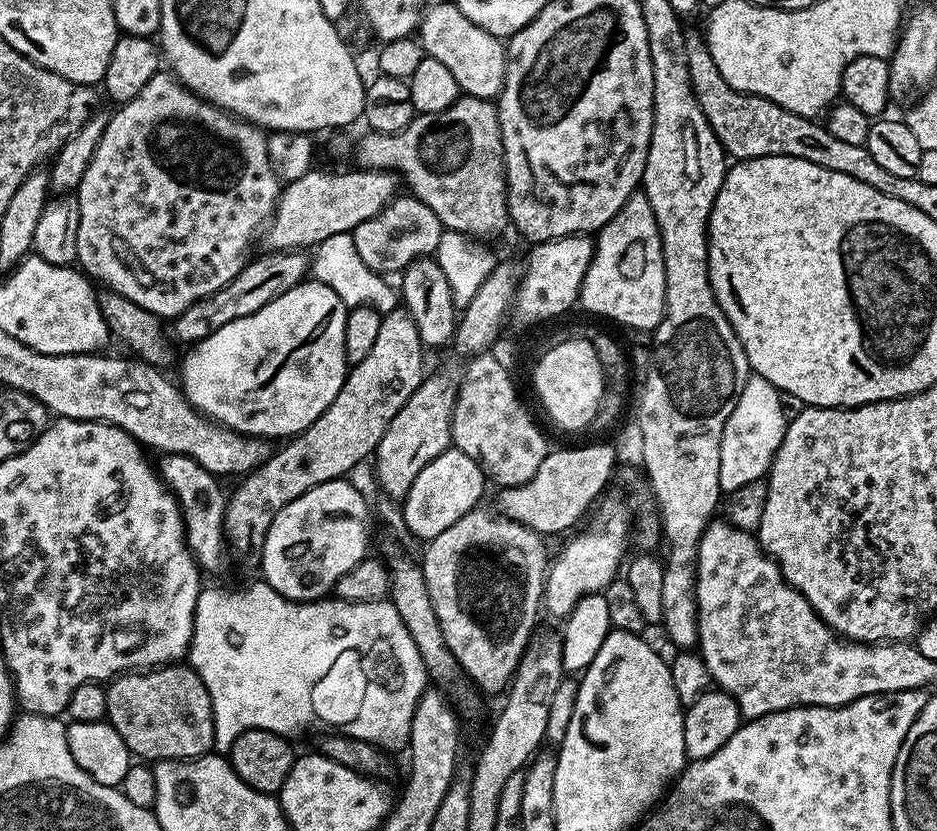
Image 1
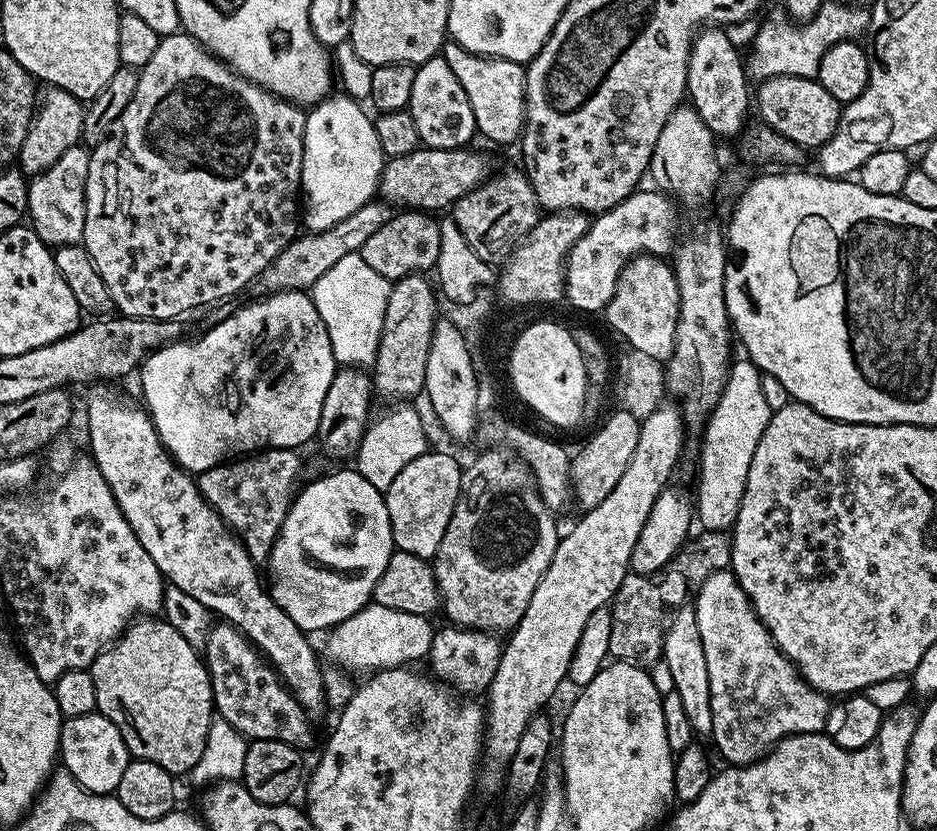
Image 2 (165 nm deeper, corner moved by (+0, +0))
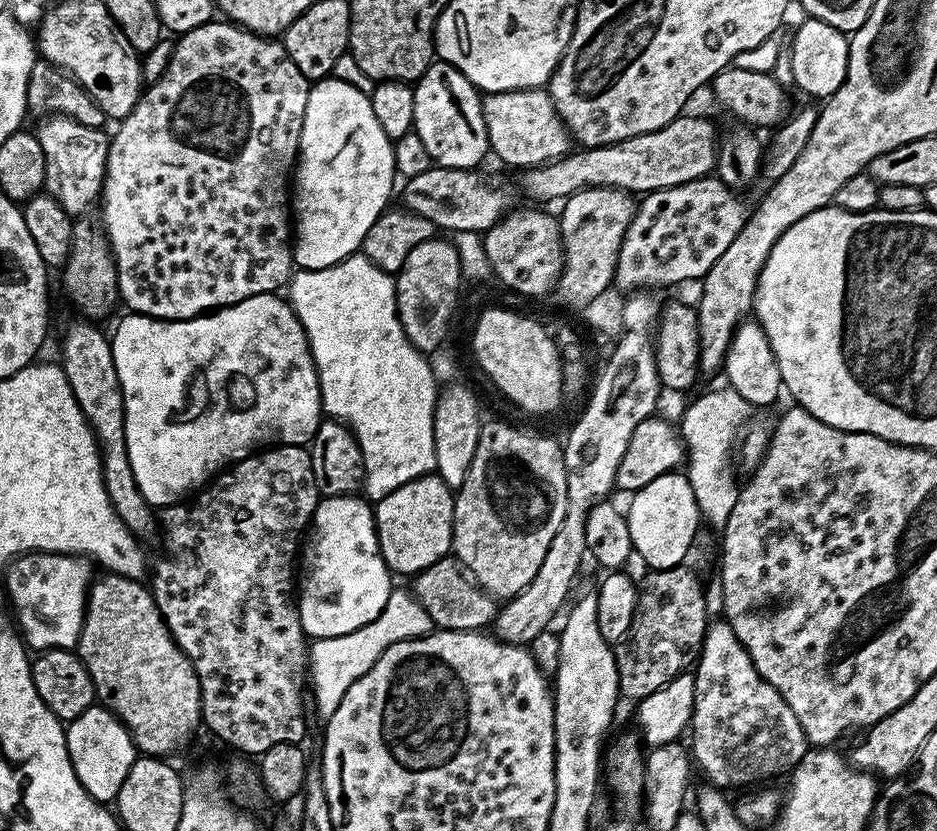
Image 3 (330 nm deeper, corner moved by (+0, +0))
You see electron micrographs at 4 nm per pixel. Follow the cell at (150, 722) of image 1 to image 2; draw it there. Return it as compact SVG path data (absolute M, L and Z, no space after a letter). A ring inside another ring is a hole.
M133 619L120 639L97 656L90 669L94 678L96 711L118 726L129 753L135 759L158 762L162 770L173 774L188 774L202 758L202 750L206 750L206 738L214 719L212 679L197 645L195 648L188 641L191 639L167 619L159 619Z

